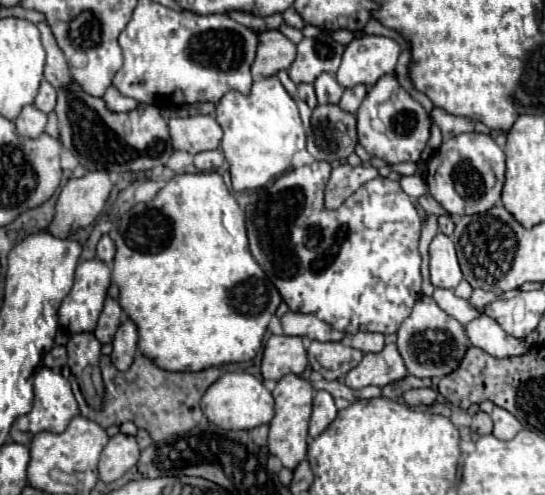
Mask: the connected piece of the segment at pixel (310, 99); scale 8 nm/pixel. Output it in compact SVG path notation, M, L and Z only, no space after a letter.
M299 84L297 86L299 90L299 98L307 102L309 108L315 108L317 106L317 98L315 98L315 90L313 90L313 84Z

